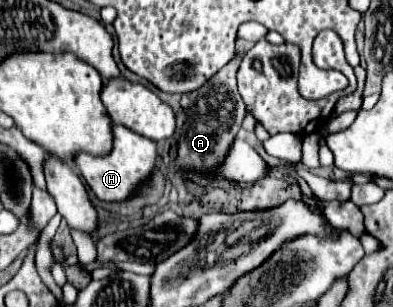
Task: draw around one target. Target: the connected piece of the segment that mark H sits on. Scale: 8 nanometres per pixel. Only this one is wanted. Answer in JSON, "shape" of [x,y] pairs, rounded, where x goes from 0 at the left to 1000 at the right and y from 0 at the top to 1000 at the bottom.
{"shape":[[[290,404],[285,443],[290,443],[290,463],[285,463],[280,502],[249,508],[249,515],[239,515],[234,502],[198,502],[198,515],[188,515],[188,534],[193,534],[198,560],[209,567],[209,580],[224,593],[229,619],[254,651],[316,658],[326,638],[341,632],[341,612],[387,567],[392,534],[402,521],[402,489],[382,450],[341,436],[336,423],[321,423],[321,410]]]}

